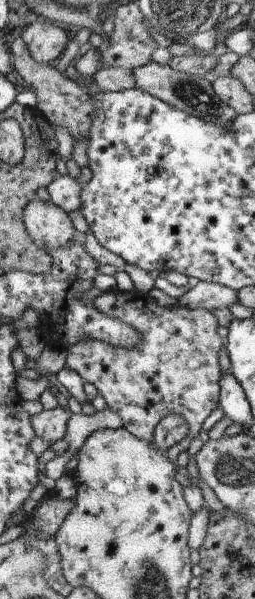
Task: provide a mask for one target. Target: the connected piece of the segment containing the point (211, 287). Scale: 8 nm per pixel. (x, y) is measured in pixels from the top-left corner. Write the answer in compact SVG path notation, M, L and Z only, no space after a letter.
M199 281L180 296L179 304L191 309L213 311L229 308L238 302L238 291L220 283Z

